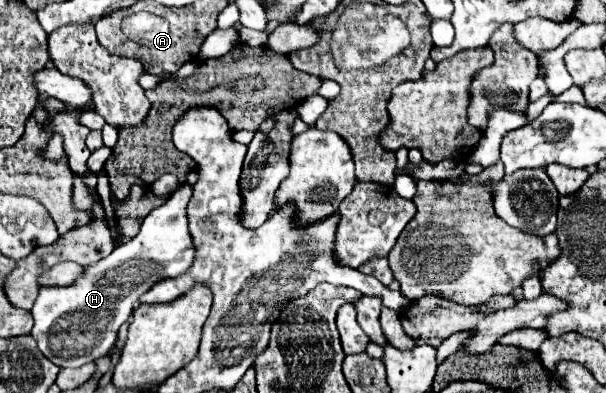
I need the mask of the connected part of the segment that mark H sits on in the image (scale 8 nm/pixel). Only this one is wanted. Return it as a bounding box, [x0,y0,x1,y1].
[32,184,194,368]

